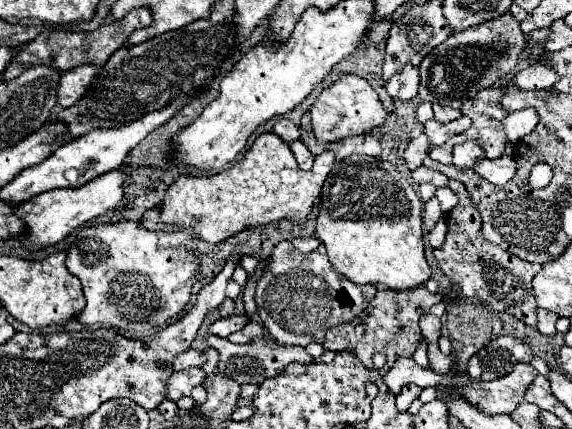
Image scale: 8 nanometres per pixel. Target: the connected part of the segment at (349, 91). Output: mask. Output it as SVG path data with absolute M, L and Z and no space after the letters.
M342 76L330 88L324 88L318 100L310 108L312 116L312 132L316 134L318 142L338 142L356 134L370 132L372 128L384 124L386 110L382 108L376 90L360 76Z

